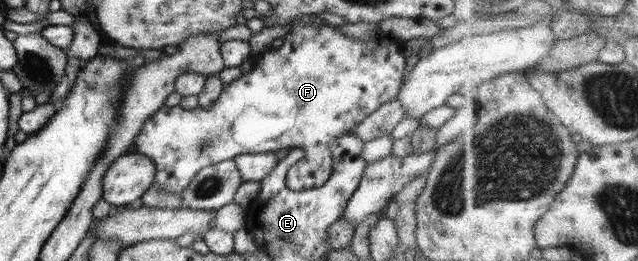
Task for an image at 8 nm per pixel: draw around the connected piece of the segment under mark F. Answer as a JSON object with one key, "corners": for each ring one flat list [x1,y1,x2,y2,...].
{"corners":[[315,17,315,22,301,22,293,20,290,22,291,30,285,36,283,36,283,44,279,47,279,51,273,51,271,48,267,49,267,53,263,52,263,57,259,57,259,63,255,64,255,71,242,73,241,77,234,80,229,84,225,84,223,91,219,94,219,97,209,105,209,109,205,107,197,106,191,110,181,108,181,106,169,107,167,105,161,107,157,113,151,115,151,119,147,119,144,127,139,131,134,146,137,148,137,153,145,155,151,159,151,162,156,166,156,179,155,185,158,189,163,188,167,192,173,192,173,194,179,195,185,187,189,186,189,183,199,174,201,169,208,167,215,163,222,163,226,160,233,160,237,155,249,154,249,153,280,153,283,150,287,150,289,147,298,148,304,152,303,159,297,161,296,165,293,165,286,176,286,187,292,191,304,191,310,188,322,187,327,183,329,176,333,174,333,157,331,152,331,145,344,134,349,134,352,129,355,128,367,115,375,113,381,105,389,103,396,99,401,88,402,83,405,81,404,75,406,74,407,59,403,56,402,46,403,44,389,36,378,35,376,38,369,39,369,41,360,41,357,38,347,37,343,34,337,26,333,26,323,18]]}

